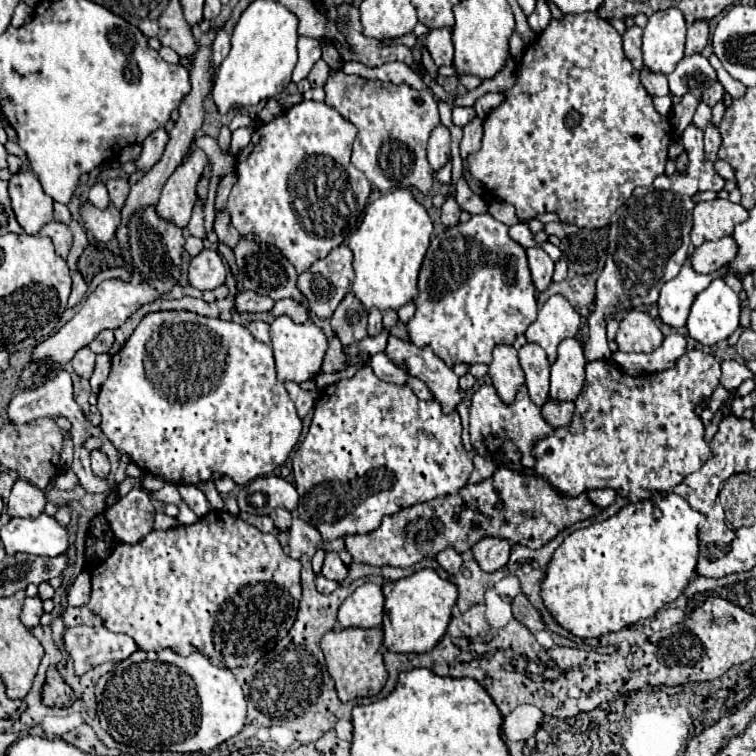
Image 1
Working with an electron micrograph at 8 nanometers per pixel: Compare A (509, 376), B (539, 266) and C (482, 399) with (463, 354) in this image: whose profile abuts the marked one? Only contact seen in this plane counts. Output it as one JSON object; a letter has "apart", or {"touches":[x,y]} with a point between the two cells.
{"A":{"touches":[494,348]},"B":{"touches":[530,271]},"C":"apart"}

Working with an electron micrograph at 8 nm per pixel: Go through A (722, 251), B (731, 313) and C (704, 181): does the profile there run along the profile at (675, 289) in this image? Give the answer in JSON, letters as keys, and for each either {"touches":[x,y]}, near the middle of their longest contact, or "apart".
{"A":{"touches":[696,271]},"B":{"touches":[694,300]},"C":{"touches":[668,280]}}

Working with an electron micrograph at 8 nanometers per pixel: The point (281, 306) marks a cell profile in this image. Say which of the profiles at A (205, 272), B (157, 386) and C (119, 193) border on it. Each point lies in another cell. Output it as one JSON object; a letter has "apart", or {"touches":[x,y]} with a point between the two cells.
{"A":"apart","B":"apart","C":"apart"}

